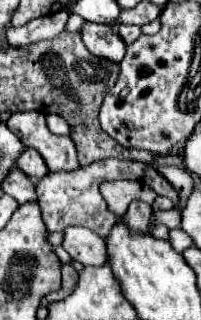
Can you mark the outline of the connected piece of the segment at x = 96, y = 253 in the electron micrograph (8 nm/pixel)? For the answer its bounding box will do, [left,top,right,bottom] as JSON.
[62,226,108,266]

